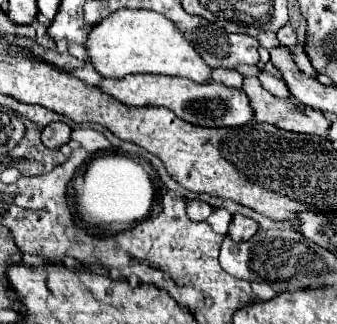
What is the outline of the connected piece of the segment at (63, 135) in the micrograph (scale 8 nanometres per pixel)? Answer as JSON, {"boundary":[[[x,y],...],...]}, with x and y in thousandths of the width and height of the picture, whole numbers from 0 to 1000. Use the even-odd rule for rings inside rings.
{"boundary":[[[154,380],[154,386],[136,386],[136,392],[125,398],[119,429],[125,429],[125,441],[131,441],[136,454],[172,460],[178,448],[190,448],[190,441],[208,435],[208,404],[214,404],[214,398],[208,398],[196,380]]]}

